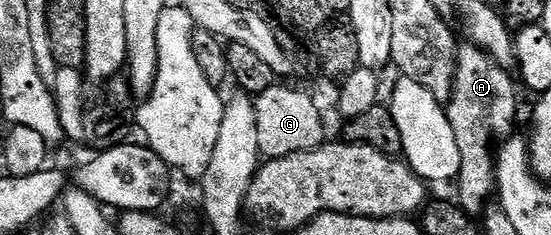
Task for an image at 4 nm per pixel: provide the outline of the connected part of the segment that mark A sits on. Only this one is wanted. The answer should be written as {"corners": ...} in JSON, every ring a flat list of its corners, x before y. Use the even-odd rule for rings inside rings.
{"corners":[[464,44,459,47,456,51,456,75,454,76,454,88,452,89,452,99,446,104,446,109,448,112,448,119,450,120,450,128,454,128,454,140,458,144,458,160,460,161,460,172,456,175,454,179,454,186,460,189,460,198,458,197,458,204,462,209,465,210,467,214,476,216,481,213,489,205,490,197,497,193,496,191,496,164,494,161,494,146,492,150,492,141,495,138,500,138,499,140,507,140,513,137,514,131,512,130,516,126,516,86,517,83,514,81,512,83,512,78,505,67,500,66,493,58,487,54,486,51,478,49,476,46,471,44]]}

